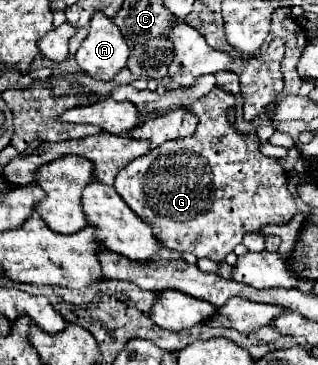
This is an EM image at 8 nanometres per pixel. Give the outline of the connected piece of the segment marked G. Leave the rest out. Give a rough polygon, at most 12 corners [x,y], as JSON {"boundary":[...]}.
{"boundary":[[235,96],[133,160],[117,194],[165,248],[221,262],[297,204]]}

